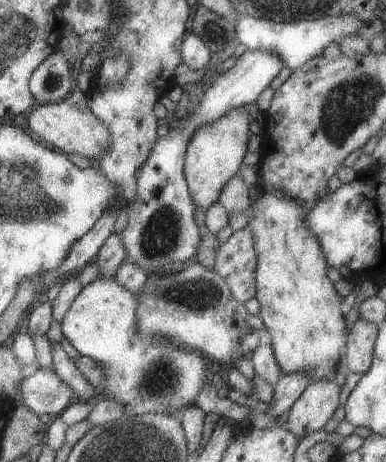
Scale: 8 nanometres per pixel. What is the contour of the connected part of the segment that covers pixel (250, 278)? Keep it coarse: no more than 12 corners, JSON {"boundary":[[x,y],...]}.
{"boundary":[[246,226],[217,249],[214,271],[241,304],[256,295]]}

